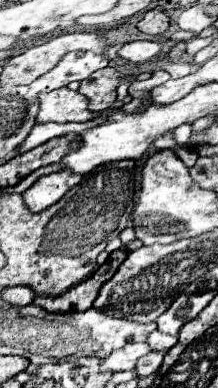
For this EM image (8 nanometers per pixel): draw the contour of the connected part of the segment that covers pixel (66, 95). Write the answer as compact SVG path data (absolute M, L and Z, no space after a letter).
M58 88L46 94L40 94L40 110L36 124L44 122L88 122L96 116L90 112L86 96L70 88Z

